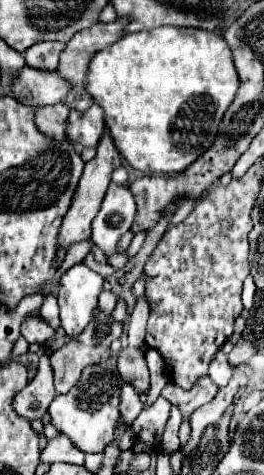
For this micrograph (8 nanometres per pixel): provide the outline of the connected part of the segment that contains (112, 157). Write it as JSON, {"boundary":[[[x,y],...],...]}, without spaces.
{"boundary":[[[105,130],[99,146],[97,146],[97,156],[85,164],[85,170],[83,170],[83,176],[77,184],[77,190],[73,194],[73,202],[67,210],[67,214],[63,216],[63,226],[59,230],[59,250],[67,250],[71,244],[75,242],[83,242],[83,240],[89,240],[91,236],[91,222],[95,218],[95,214],[99,212],[99,206],[105,198],[105,192],[107,192],[107,186],[111,182],[111,172],[115,168],[121,166],[121,156],[119,152],[115,150],[115,144],[111,142],[111,136],[109,132]]]}

